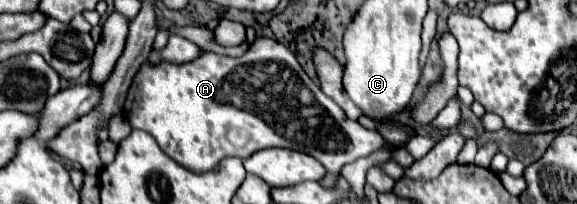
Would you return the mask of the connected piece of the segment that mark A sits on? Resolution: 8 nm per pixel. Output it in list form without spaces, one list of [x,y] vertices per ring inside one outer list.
[[[257,37],[245,55],[233,59],[205,53],[195,61],[181,65],[169,61],[151,65],[151,61],[145,61],[137,71],[137,77],[133,77],[123,115],[133,129],[153,135],[165,155],[197,173],[213,169],[225,157],[245,159],[259,149],[285,147],[315,157],[329,173],[339,175],[341,167],[347,163],[381,149],[397,149],[397,145],[389,143],[377,129],[365,129],[359,121],[347,119],[343,109],[307,77],[295,55],[283,43],[269,37]]]

